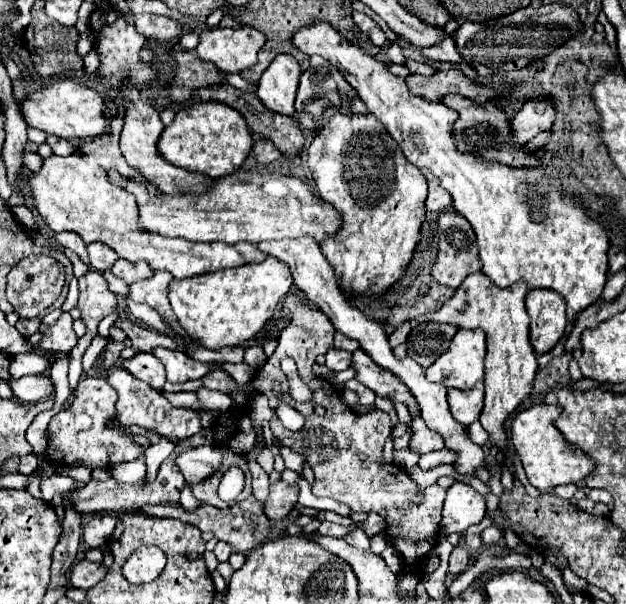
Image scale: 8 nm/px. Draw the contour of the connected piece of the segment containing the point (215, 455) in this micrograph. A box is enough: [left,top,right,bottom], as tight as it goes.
[175,445,221,483]

